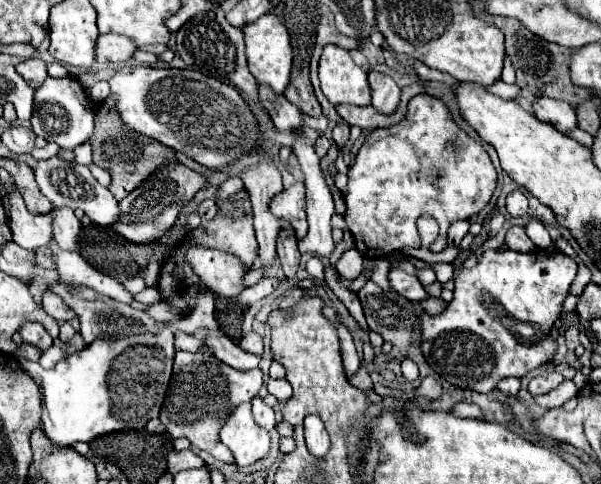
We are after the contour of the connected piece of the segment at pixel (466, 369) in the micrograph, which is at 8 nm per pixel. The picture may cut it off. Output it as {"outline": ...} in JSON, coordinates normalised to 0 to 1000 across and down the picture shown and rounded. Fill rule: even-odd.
{"outline":[[[890,510],[890,519],[864,523],[850,514],[807,519],[787,556],[767,556],[757,568],[754,622],[730,651],[700,651],[700,725],[717,762],[757,800],[814,812],[840,779],[874,779],[897,754],[920,742],[927,705],[913,696],[920,667],[930,659],[937,622],[957,576],[960,543],[930,523]]]}

